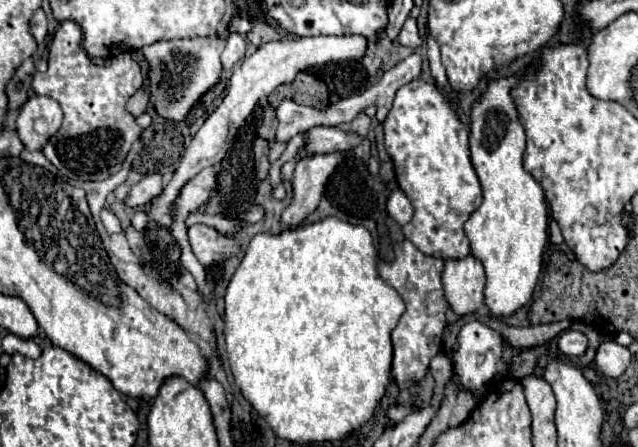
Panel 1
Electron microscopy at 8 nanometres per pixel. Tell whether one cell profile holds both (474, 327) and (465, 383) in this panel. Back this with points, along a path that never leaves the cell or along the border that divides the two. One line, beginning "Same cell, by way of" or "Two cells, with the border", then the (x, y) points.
Same cell, by way of (468, 334), (464, 367)

